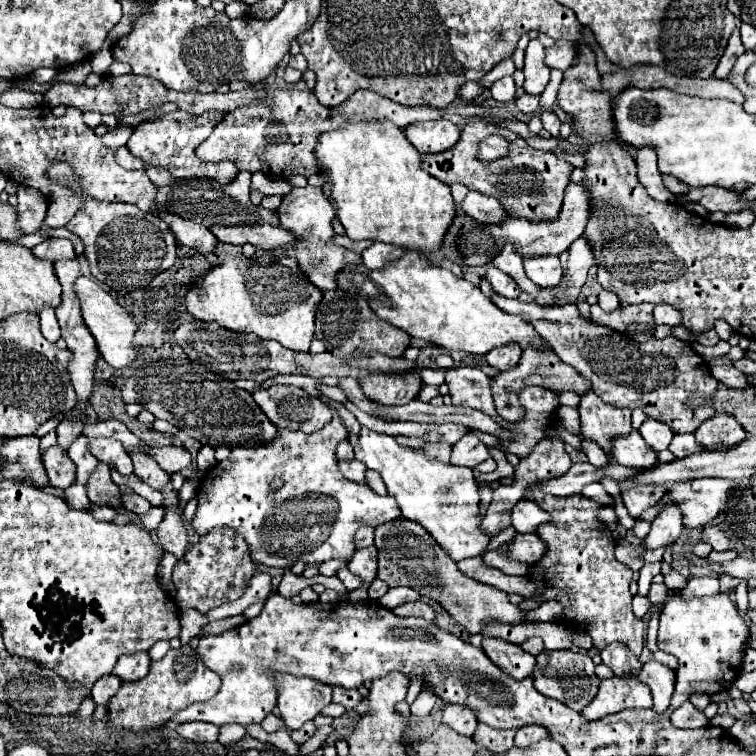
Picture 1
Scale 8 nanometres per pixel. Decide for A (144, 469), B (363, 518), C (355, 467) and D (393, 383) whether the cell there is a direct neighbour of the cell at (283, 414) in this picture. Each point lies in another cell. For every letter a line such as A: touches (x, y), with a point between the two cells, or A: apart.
A: apart
B: touches (321, 428)
C: apart
D: apart

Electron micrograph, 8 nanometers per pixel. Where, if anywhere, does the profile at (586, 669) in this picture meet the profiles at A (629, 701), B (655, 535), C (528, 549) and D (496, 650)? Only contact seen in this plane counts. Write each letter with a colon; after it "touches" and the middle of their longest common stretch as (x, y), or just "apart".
A: touches (593, 698)
B: apart
C: apart
D: touches (534, 665)

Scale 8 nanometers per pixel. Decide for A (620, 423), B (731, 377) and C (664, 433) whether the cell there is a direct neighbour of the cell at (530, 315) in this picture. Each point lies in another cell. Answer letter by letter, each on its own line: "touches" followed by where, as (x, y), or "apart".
A: touches (610, 403)
B: touches (711, 373)
C: touches (663, 423)

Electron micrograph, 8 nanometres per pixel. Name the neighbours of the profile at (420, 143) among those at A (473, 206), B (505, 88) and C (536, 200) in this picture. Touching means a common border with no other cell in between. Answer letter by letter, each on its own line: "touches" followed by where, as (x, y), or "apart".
A: apart
B: apart
C: touches (445, 150)

